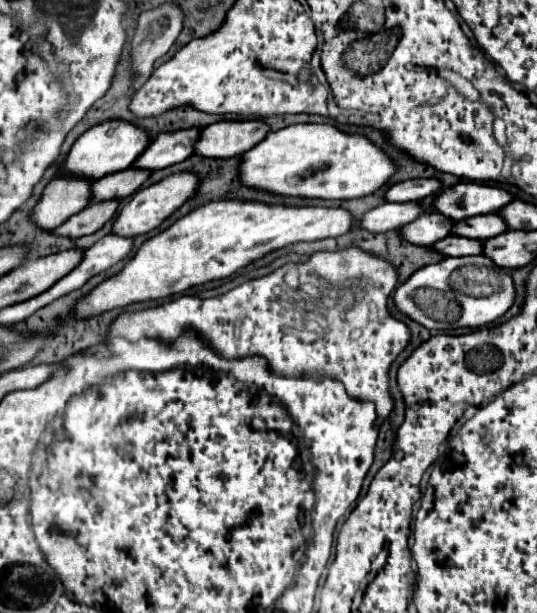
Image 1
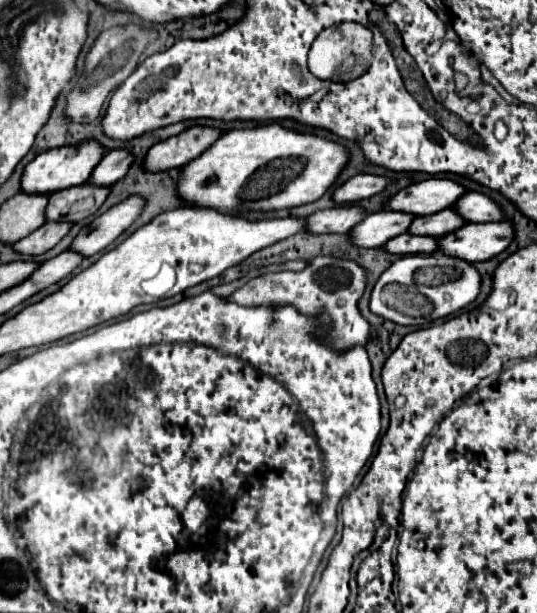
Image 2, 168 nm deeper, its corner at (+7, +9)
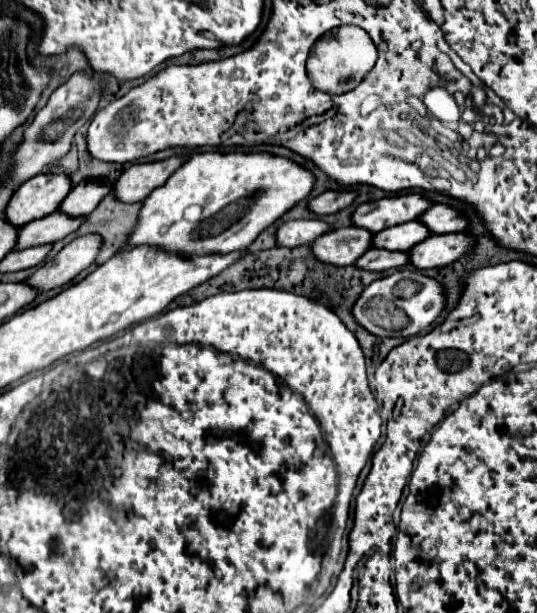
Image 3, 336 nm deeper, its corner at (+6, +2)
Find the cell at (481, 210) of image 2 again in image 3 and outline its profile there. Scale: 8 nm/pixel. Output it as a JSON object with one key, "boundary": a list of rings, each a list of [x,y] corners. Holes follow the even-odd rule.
{"boundary":[[[431,205],[431,209],[427,209],[427,213],[419,217],[419,221],[423,221],[423,225],[431,229],[431,233],[459,233],[469,227],[469,221],[449,205]]]}

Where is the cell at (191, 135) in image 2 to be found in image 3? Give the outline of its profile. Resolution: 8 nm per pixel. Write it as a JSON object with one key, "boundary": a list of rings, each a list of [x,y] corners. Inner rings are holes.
{"boundary":[[[171,157],[157,163],[131,165],[113,183],[111,195],[123,203],[141,203],[153,189],[161,187],[183,161],[181,157]]]}

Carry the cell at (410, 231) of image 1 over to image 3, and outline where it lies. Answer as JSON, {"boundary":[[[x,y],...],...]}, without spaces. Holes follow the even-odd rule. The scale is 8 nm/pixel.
{"boundary":[[[347,227],[325,233],[309,249],[311,255],[321,263],[333,267],[347,267],[353,265],[365,251],[371,249],[371,239],[373,233],[365,229]]]}

